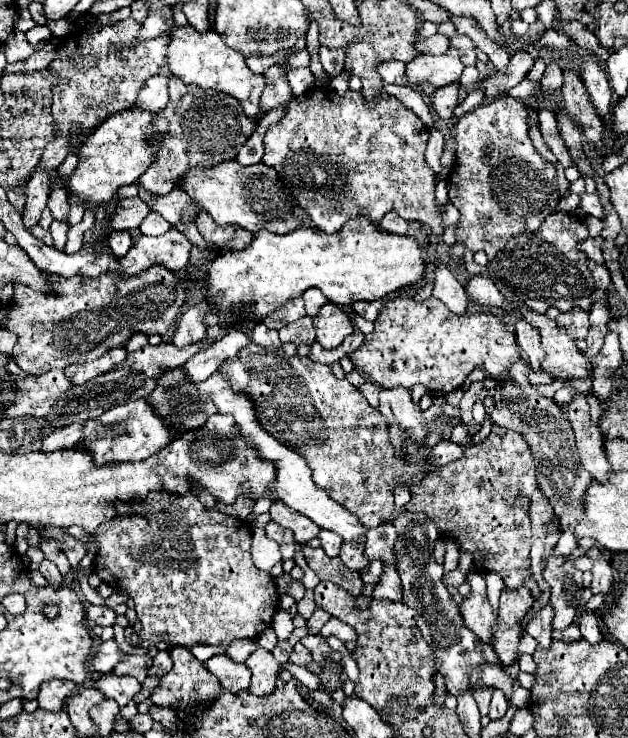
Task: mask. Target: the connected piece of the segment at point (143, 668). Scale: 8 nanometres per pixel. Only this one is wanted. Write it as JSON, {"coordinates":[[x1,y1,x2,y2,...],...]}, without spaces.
{"coordinates":[[129,656,125,662,119,662,113,668,113,674,117,676,133,676,137,682,143,682,149,674,149,668,153,666,149,656]]}

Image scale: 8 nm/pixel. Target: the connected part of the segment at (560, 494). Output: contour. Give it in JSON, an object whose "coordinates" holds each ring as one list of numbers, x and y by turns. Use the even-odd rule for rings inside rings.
{"coordinates":[[517,362,509,368,509,374,499,380,493,398,495,398,495,410,491,414,491,420,499,426,505,426,509,430,521,432,525,442,531,448,531,454,535,458,537,466,537,484,549,498,559,522,561,522,561,538,555,546,555,554,569,556,577,548,575,538,575,526,583,520,583,500,593,484,591,474,581,466,579,454,575,448,575,436,573,430,563,418,559,406,551,400,541,396,531,384,529,384,529,366,525,362]]}

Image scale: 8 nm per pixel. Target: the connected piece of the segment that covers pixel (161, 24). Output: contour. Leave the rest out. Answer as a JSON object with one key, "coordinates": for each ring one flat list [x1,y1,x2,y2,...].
{"coordinates":[[149,12,147,20,143,22,141,34,137,36,137,42,145,40,145,38,157,38,161,34,169,34,171,36,171,44,167,48,167,64,169,70,173,72,173,76,181,78,185,84,195,84,199,88,211,88,211,90,219,90,225,92,229,96,233,96,239,106,243,108,243,112,253,118,259,120,261,118,261,92,263,92,263,74,253,74,249,70,249,66,245,64,245,58,241,52,229,48,225,44,225,38,213,30,207,32,197,32,193,30,193,26,181,28,175,22,165,20,161,14,157,12]]}

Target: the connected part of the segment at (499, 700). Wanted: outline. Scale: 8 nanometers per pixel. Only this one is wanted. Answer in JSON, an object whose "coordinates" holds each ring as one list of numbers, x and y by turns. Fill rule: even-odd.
{"coordinates":[[493,688,493,698,491,698,491,706,489,706,489,718,491,720,501,718,507,712,507,708,509,708,509,702,503,696,503,692,499,688]]}

